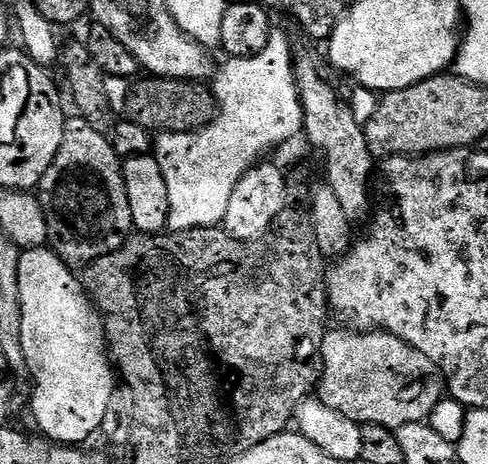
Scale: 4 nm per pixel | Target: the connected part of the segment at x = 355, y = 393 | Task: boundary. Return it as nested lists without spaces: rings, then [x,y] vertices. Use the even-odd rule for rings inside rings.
[[[348,328],[340,329],[330,329],[321,345],[319,358],[323,369],[319,374],[320,402],[361,426],[379,424],[394,432],[403,424],[426,421],[435,404],[439,404],[443,397],[443,379],[437,366],[431,364],[431,360],[427,360],[423,352],[411,348],[404,340],[385,330],[358,332]]]

